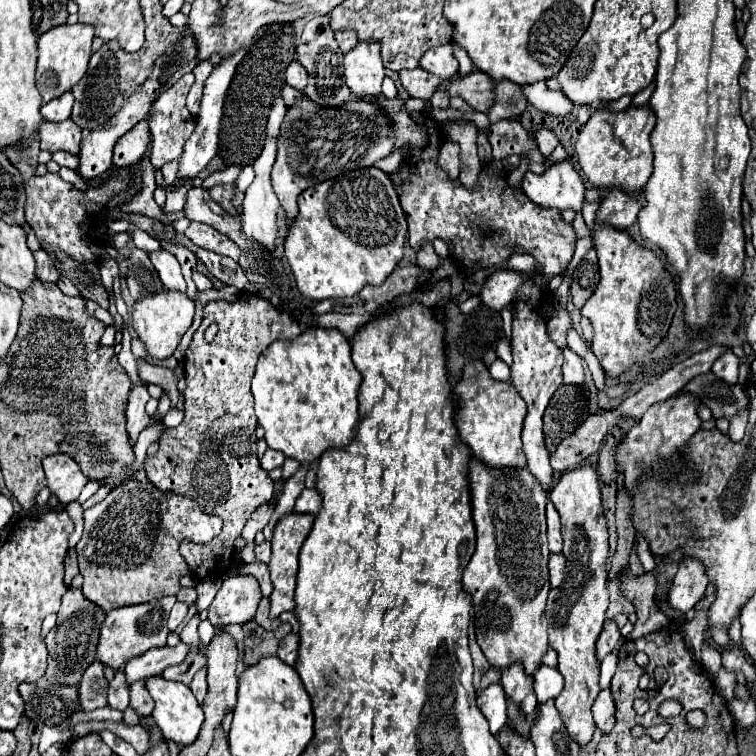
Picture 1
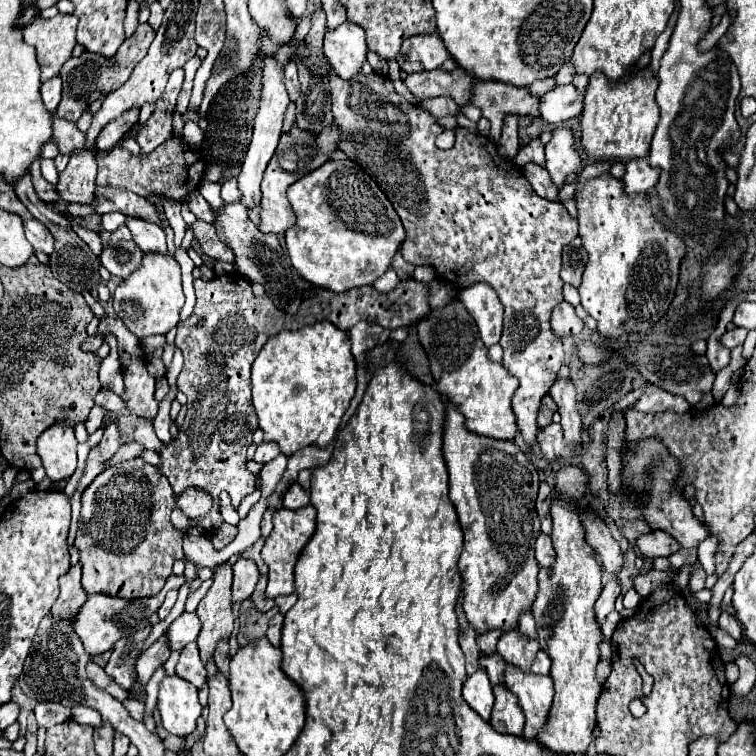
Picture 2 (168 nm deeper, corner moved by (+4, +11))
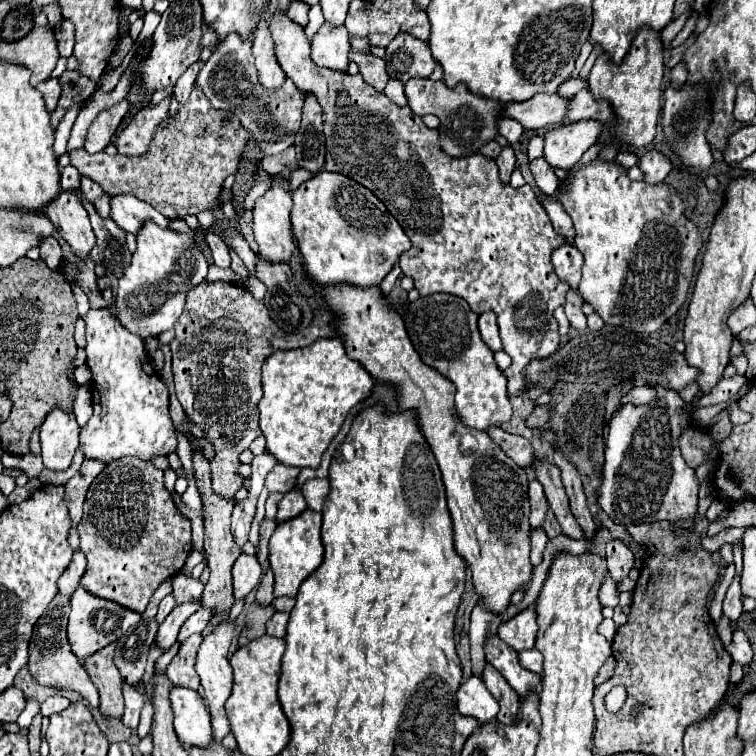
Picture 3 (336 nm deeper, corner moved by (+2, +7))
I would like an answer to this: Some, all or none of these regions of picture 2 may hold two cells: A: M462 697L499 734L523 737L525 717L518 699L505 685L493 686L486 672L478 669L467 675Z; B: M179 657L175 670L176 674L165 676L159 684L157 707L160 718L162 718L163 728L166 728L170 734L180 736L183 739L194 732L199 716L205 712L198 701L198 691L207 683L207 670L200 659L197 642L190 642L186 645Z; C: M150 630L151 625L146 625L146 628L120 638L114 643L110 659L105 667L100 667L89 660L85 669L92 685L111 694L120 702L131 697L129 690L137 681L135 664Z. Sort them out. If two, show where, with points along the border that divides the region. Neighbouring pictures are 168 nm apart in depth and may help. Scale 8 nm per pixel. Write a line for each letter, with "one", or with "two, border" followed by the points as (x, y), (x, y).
A: two, border (493, 686), (494, 703), (489, 721)
B: two, border (175, 675), (179, 675), (191, 682), (199, 690)
C: two, border (104, 667), (105, 673), (128, 691)

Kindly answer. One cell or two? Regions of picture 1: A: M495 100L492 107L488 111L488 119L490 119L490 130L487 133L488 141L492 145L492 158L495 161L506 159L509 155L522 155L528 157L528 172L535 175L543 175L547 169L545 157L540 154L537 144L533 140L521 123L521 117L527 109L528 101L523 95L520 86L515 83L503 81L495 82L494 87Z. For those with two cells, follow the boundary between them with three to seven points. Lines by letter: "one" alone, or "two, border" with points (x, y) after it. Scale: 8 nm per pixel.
A: two, border (520, 120), (502, 119), (491, 124)

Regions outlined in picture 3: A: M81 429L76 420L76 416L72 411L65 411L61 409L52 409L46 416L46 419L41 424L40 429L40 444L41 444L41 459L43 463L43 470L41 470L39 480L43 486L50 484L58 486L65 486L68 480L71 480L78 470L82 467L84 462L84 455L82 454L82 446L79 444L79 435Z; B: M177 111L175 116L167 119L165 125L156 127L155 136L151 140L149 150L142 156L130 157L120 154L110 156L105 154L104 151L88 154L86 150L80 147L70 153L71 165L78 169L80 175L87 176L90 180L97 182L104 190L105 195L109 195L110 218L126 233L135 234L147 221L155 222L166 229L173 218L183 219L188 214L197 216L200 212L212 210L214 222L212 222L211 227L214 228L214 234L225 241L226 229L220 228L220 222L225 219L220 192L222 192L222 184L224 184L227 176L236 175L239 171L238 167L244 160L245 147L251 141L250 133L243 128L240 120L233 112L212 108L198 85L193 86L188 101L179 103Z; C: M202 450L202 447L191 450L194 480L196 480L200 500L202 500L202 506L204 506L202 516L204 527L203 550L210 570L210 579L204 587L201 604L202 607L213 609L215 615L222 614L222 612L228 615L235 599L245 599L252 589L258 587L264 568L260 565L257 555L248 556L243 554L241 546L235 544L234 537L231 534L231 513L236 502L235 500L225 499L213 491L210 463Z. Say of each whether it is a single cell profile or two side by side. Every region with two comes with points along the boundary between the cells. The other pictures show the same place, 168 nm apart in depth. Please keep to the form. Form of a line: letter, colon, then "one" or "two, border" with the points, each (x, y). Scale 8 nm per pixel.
A: two, border (79, 444), (75, 449), (71, 463), (65, 470), (53, 470), (43, 466)
B: two, border (110, 197), (116, 193), (132, 193), (170, 219)
C: two, border (241, 553), (235, 558), (230, 572), (234, 599)

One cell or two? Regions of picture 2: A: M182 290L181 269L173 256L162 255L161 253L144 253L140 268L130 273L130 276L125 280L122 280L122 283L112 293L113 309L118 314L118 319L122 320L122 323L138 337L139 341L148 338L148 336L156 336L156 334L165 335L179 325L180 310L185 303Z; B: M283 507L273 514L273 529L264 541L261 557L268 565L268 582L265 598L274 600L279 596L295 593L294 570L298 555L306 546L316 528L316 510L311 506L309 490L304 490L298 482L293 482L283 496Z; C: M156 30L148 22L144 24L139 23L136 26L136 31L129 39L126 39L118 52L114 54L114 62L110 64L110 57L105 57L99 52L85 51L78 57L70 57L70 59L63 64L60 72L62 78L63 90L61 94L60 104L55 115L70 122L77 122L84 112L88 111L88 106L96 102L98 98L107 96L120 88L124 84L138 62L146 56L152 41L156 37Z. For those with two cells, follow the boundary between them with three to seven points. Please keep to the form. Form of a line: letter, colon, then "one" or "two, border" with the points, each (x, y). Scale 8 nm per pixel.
A: one
B: two, border (310, 505), (303, 505), (296, 509), (283, 507)
C: one

